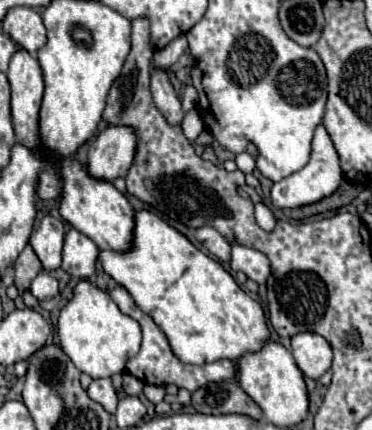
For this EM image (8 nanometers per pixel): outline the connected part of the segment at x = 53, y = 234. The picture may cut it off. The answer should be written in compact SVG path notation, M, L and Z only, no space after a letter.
M45 216L39 224L39 230L33 232L31 236L31 246L35 250L35 254L39 256L43 268L47 272L57 270L61 266L61 252L63 252L63 240L65 240L65 228L63 222L53 218L53 216Z

